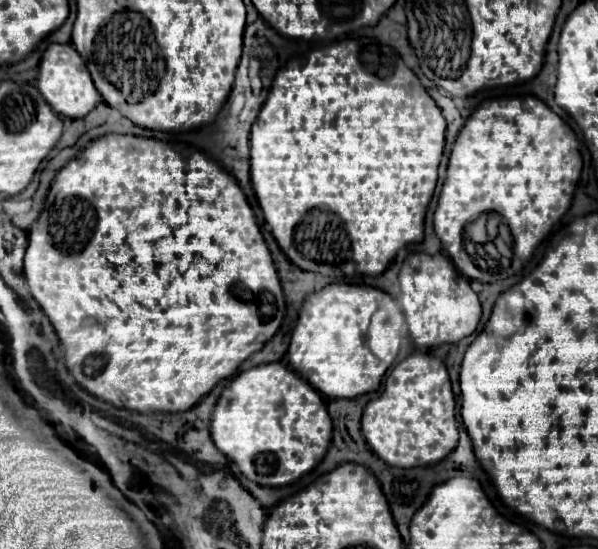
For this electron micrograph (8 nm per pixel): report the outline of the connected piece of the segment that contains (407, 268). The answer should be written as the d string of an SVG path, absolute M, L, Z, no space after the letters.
M425 252L409 254L401 266L399 272L399 284L401 284L401 296L403 296L403 312L409 326L409 334L417 346L441 346L445 342L459 342L461 338L475 332L479 318L481 318L481 304L477 294L471 290L469 282L461 272L449 262L449 256L435 254L429 256Z

